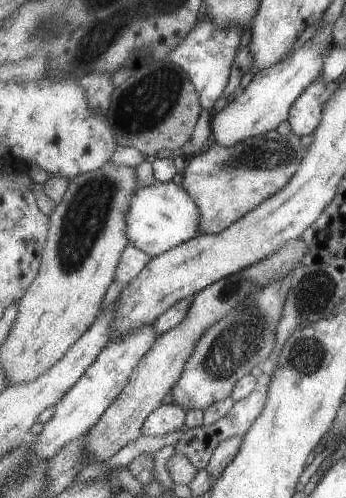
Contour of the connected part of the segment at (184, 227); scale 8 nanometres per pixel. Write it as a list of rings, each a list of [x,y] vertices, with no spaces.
[[[155,182],[153,186],[139,188],[127,211],[127,238],[130,239],[130,244],[135,245],[139,250],[145,251],[152,259],[183,243],[192,241],[201,234],[201,229],[203,229],[202,214],[198,203],[191,198],[191,195],[181,184],[176,186],[174,182]]]

